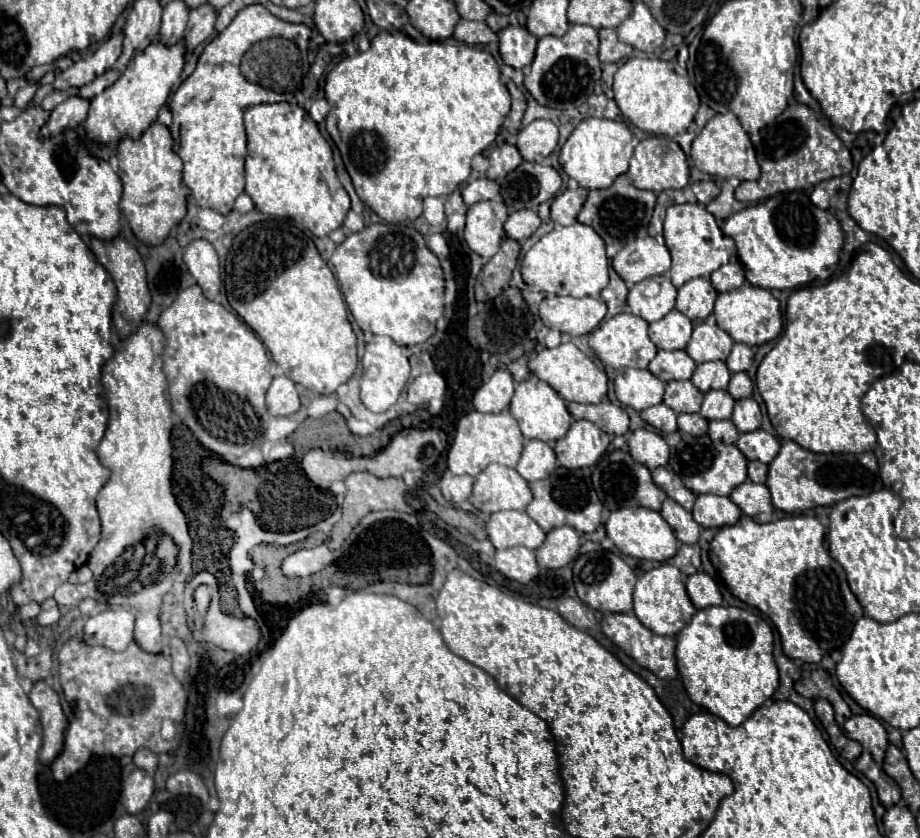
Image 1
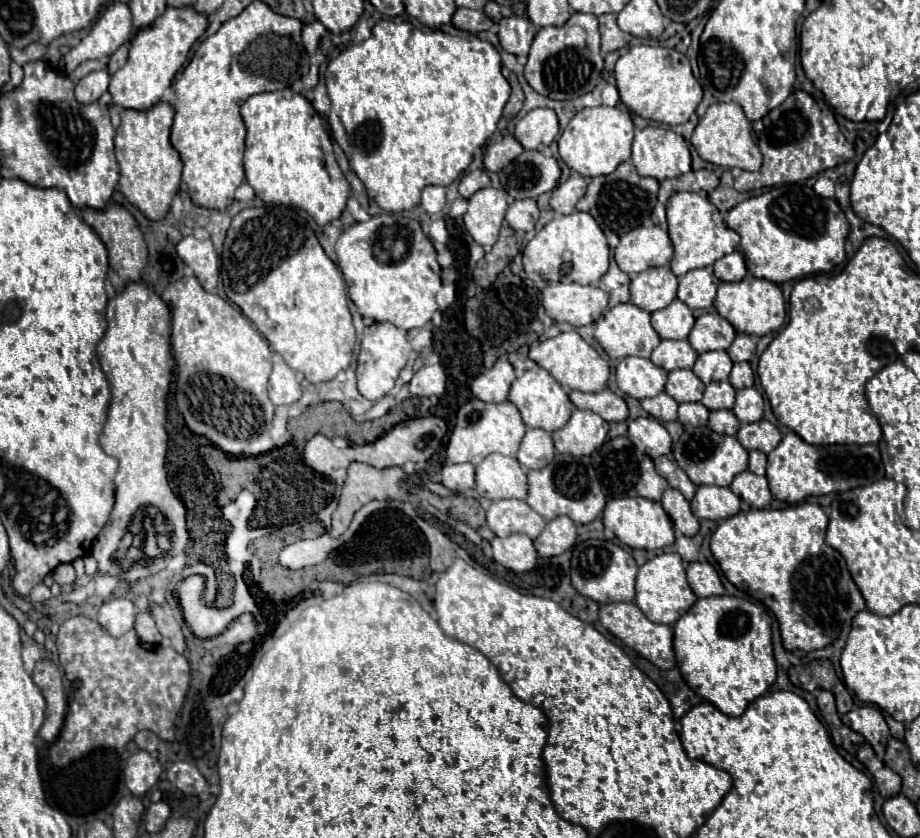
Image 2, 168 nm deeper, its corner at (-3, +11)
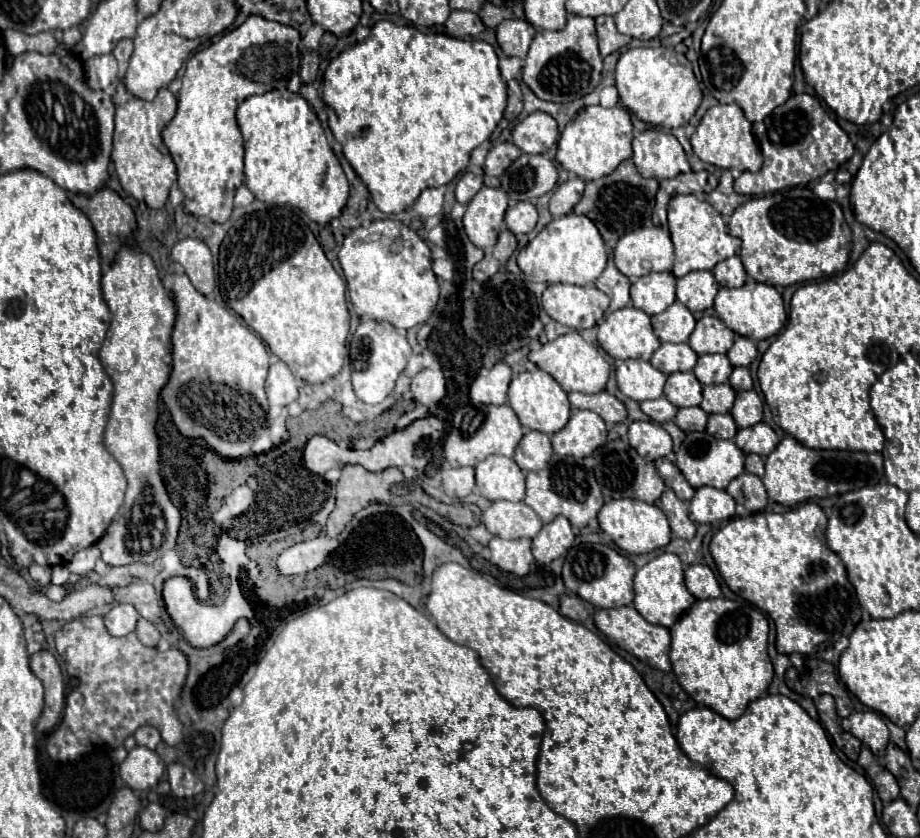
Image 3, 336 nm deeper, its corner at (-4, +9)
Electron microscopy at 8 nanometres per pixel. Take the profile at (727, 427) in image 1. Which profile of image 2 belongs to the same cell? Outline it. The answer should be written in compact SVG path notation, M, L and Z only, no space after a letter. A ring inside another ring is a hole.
M716 410L716 412L710 412L708 426L718 434L736 434L736 430L740 428L740 422L732 414L732 410Z

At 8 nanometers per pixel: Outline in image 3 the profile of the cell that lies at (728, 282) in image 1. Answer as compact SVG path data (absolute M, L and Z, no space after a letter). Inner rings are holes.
M731 256L723 262L719 262L715 268L713 268L713 274L715 274L715 280L721 284L721 286L743 286L745 280L747 280L747 274L745 274L745 268L743 268L743 262L739 256Z

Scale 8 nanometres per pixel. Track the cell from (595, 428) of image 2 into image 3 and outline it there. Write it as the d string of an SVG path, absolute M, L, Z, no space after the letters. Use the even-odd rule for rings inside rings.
M577 410L571 414L567 426L551 436L555 454L585 458L607 440L607 428L601 416L591 410Z

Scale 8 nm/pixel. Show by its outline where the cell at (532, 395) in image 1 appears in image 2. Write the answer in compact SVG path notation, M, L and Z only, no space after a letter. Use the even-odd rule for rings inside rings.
M544 368L526 370L520 378L516 378L510 388L508 400L520 410L520 416L528 428L542 428L551 434L554 434L558 428L562 428L568 422L572 408L574 408L568 394L562 390L562 386Z

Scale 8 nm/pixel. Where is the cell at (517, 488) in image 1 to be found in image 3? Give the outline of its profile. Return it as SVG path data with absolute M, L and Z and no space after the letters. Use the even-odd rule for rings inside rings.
M487 456L475 466L477 486L487 500L521 502L525 498L525 474L513 458Z

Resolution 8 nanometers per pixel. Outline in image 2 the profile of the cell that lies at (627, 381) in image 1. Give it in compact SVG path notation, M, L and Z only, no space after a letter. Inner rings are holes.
M640 356L622 358L616 366L618 388L636 400L652 398L664 392L666 376L668 374L660 366L654 366L648 358Z

